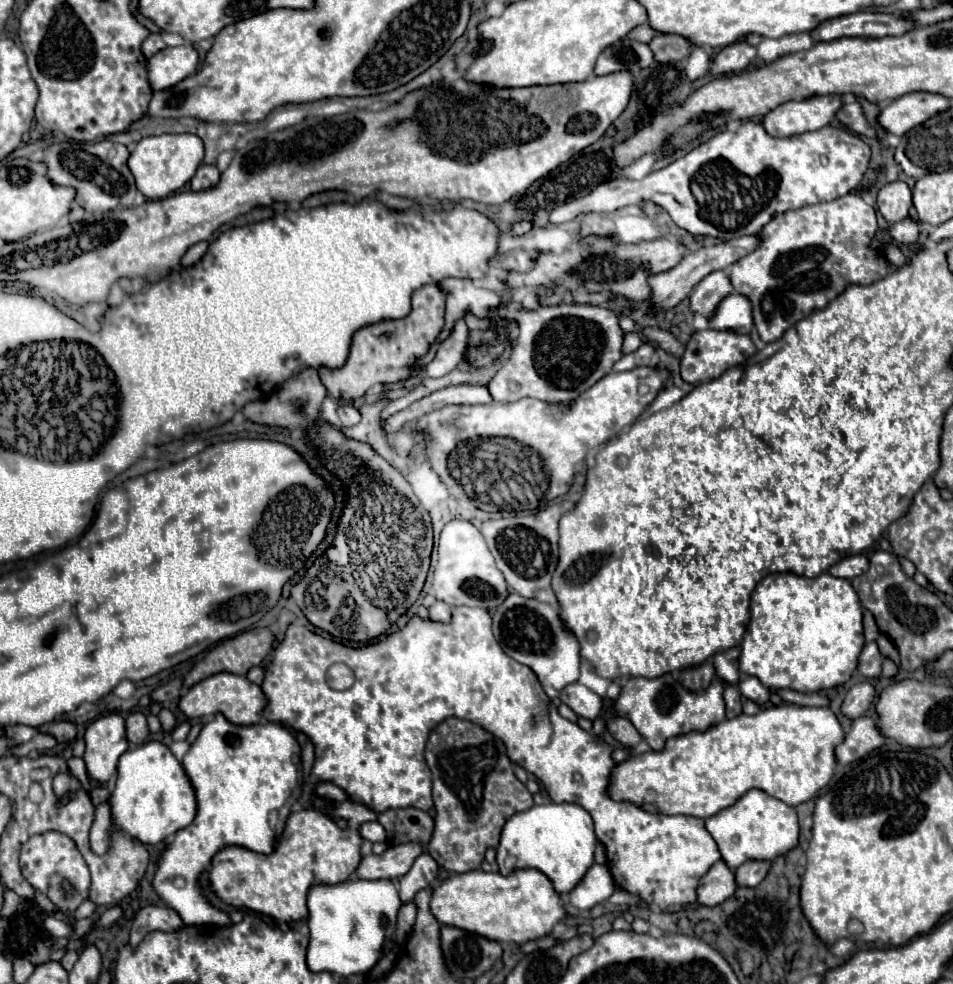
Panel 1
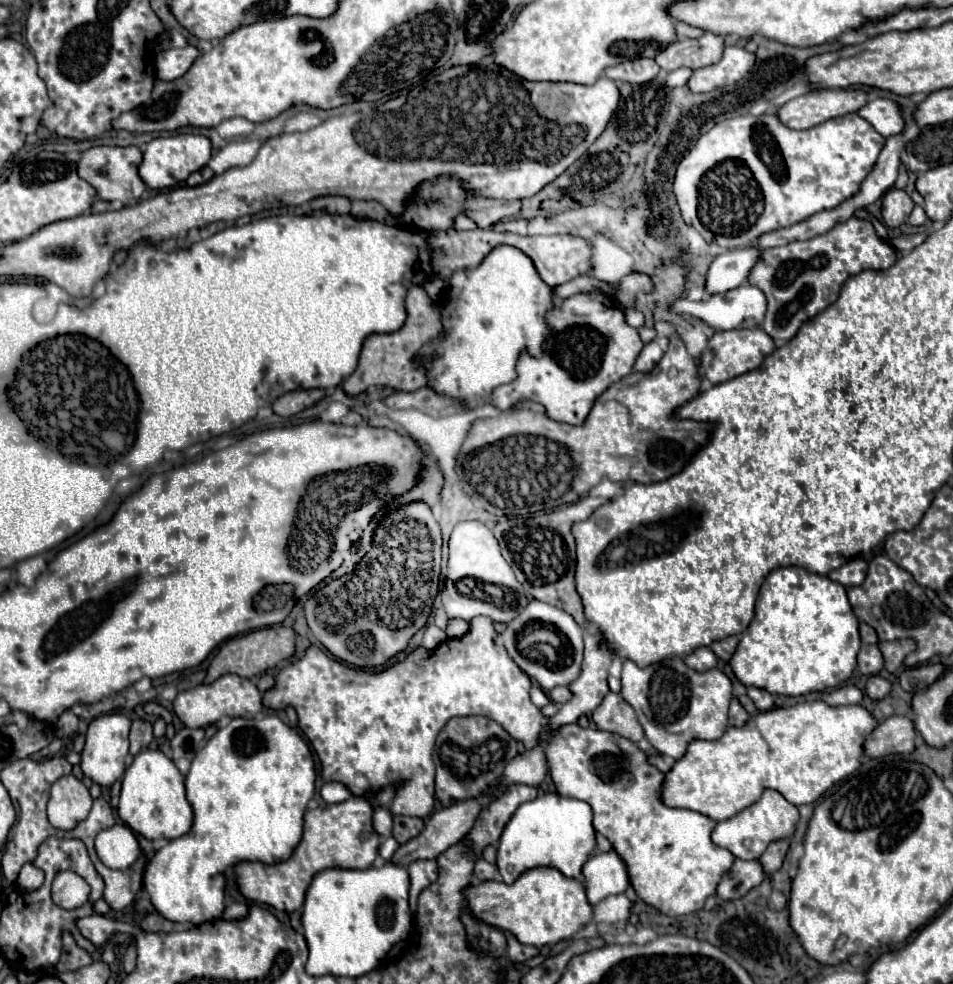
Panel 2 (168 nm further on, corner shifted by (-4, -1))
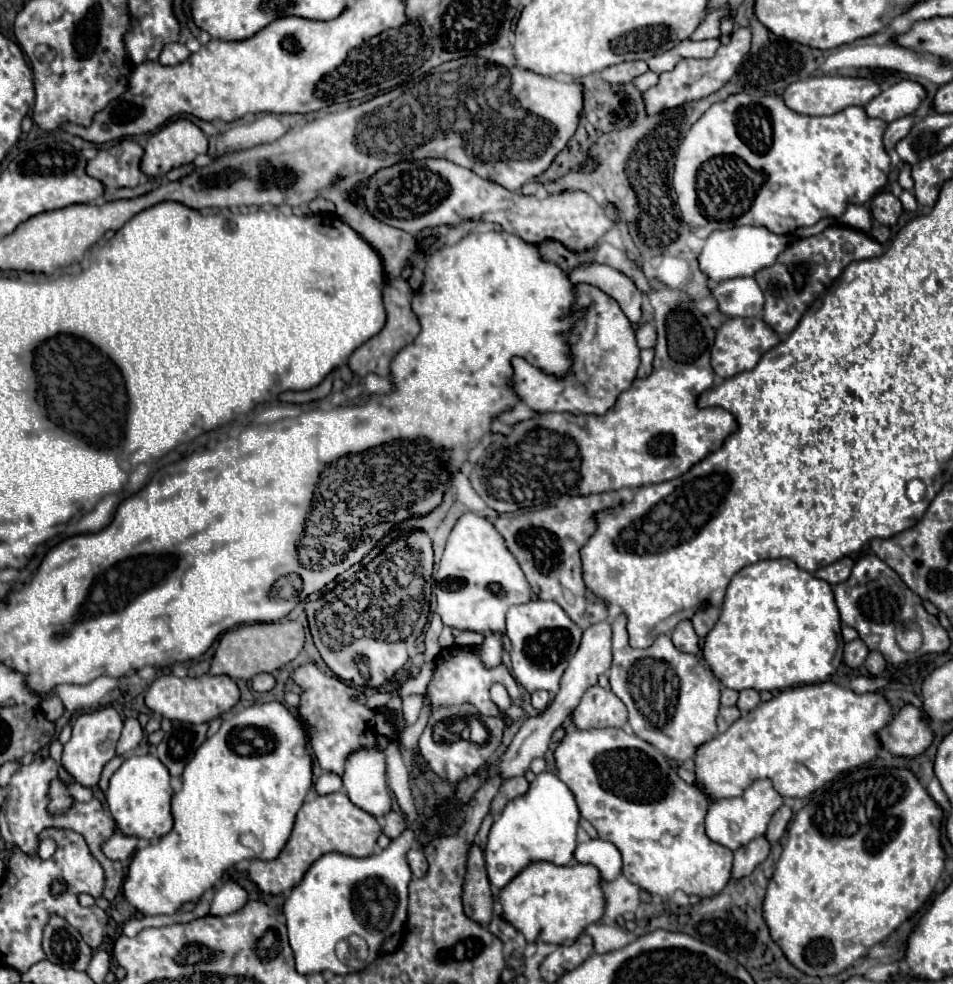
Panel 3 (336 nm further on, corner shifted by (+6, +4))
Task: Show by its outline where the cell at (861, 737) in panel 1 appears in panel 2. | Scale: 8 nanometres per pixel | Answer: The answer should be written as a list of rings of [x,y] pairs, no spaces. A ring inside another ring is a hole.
[[[892,715],[880,721],[864,741],[866,757],[884,757],[892,753],[912,753],[916,731],[912,719]]]

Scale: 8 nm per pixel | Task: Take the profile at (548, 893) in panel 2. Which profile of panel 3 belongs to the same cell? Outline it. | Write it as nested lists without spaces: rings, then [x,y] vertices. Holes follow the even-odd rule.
[[[532,862],[500,892],[498,902],[504,906],[502,916],[506,916],[528,942],[570,946],[586,926],[596,924],[602,918],[606,908],[602,884],[598,868],[592,864],[556,866],[552,862]]]

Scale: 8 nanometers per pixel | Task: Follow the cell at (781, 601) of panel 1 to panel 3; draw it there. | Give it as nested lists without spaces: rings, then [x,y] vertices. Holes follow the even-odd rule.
[[[778,558],[778,560],[760,560],[756,564],[750,564],[746,568],[742,568],[728,584],[728,590],[726,590],[726,598],[724,598],[724,604],[722,604],[722,610],[720,610],[720,618],[718,622],[712,626],[712,630],[706,634],[704,638],[704,646],[702,646],[702,654],[704,654],[704,660],[706,664],[710,666],[712,674],[726,686],[726,688],[732,688],[736,692],[740,690],[746,690],[746,688],[752,688],[752,690],[786,690],[786,688],[792,688],[792,686],[800,686],[800,684],[818,684],[818,682],[826,682],[834,672],[836,668],[840,666],[842,662],[842,636],[840,636],[840,616],[838,616],[838,608],[836,608],[836,602],[834,602],[834,594],[832,594],[832,588],[830,584],[826,584],[824,580],[818,580],[816,576],[812,576],[810,572],[798,568],[792,560],[788,558]]]

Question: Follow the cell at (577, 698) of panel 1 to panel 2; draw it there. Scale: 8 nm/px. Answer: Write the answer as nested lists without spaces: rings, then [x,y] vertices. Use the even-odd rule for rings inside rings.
[[[556,687],[556,689],[550,691],[550,697],[552,697],[552,701],[564,705],[564,703],[568,703],[572,699],[572,691],[568,687]]]

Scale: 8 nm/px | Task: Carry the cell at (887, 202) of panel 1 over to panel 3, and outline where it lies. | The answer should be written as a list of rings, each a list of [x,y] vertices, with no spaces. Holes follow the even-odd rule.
[[[880,192],[872,198],[872,218],[878,224],[894,226],[898,222],[900,214],[902,214],[902,204],[894,194]]]

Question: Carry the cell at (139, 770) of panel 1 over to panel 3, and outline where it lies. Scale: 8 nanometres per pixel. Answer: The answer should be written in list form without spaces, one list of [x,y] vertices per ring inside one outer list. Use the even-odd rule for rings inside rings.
[[[150,754],[144,756],[130,756],[122,762],[122,766],[114,772],[110,778],[110,786],[106,792],[106,802],[110,808],[110,814],[116,822],[116,828],[124,836],[134,838],[146,838],[150,842],[158,840],[166,832],[170,832],[174,820],[170,812],[170,800],[172,800],[172,788],[170,788],[170,774],[168,768]]]

